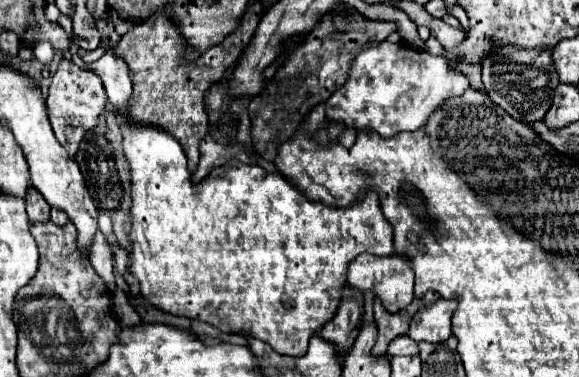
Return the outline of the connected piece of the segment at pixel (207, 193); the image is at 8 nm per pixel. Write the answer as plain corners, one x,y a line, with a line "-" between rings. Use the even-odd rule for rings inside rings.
123,126
123,148
127,162
131,166
133,176
133,206
131,206
131,242
133,242
133,266
131,274
141,282
141,294
159,310
185,316
191,320
201,320
211,326
215,326
223,334
245,334
255,336
263,342
267,342
275,352
285,356
303,356
309,344
309,338
321,330
329,318
337,312
337,302
341,302
341,286
347,284
347,268
349,264
363,252
375,254
375,256
391,256
395,250
391,246
391,234
393,228
383,218
377,194
373,190
367,190
367,198
349,206
349,208
329,208
321,202
309,202
295,186
289,184
287,178
281,174
265,172
261,166
249,166
243,162
233,162
231,168
215,168
203,182
193,184
191,172
187,170
187,158
183,154
183,148
179,142
169,136
163,130
157,130
153,126

